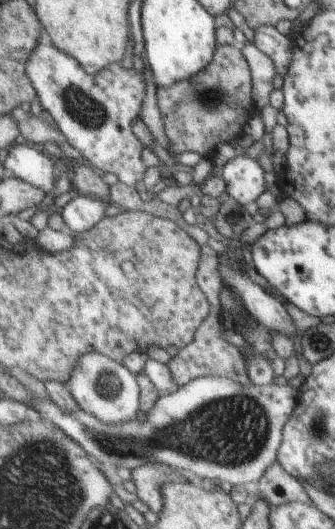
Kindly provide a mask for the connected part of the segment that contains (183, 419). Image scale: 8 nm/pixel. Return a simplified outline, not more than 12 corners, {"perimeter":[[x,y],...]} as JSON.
{"perimeter":[[199,377],[147,420],[103,424],[34,399],[106,469],[155,461],[259,480],[294,412],[289,383]]}

